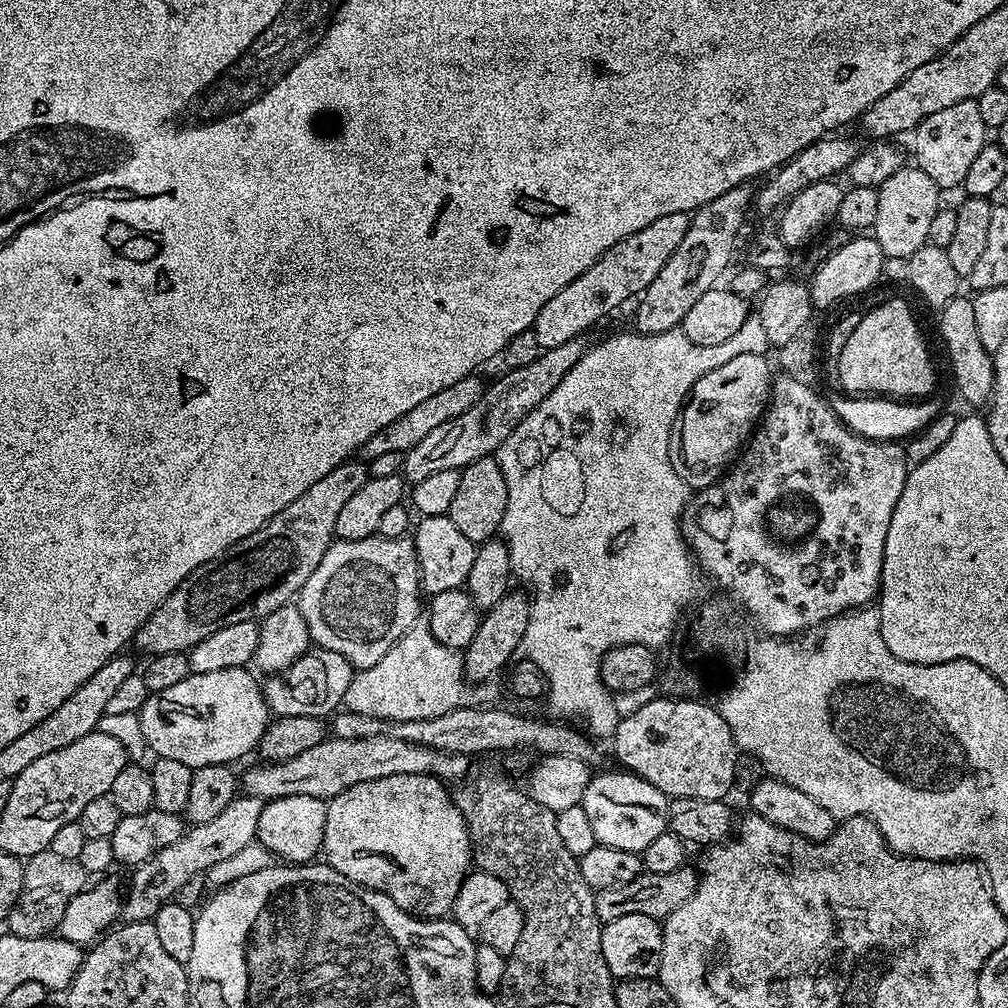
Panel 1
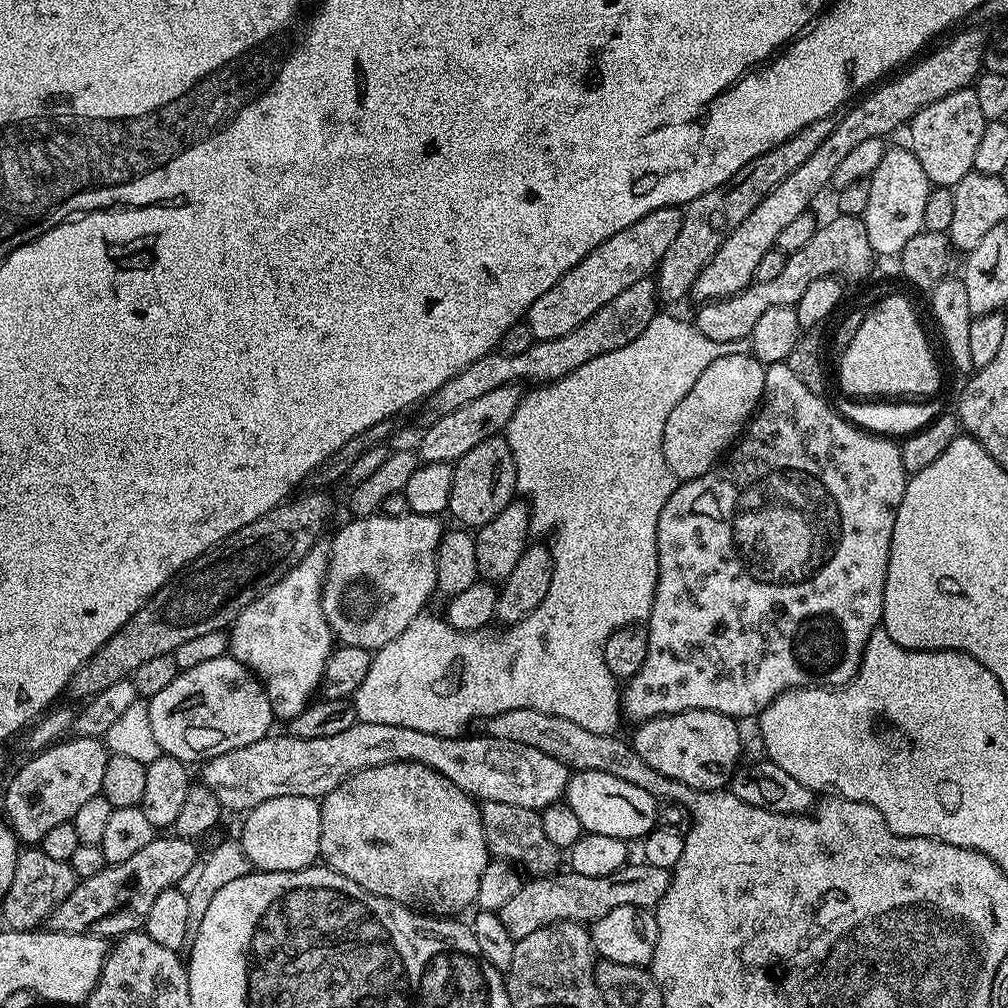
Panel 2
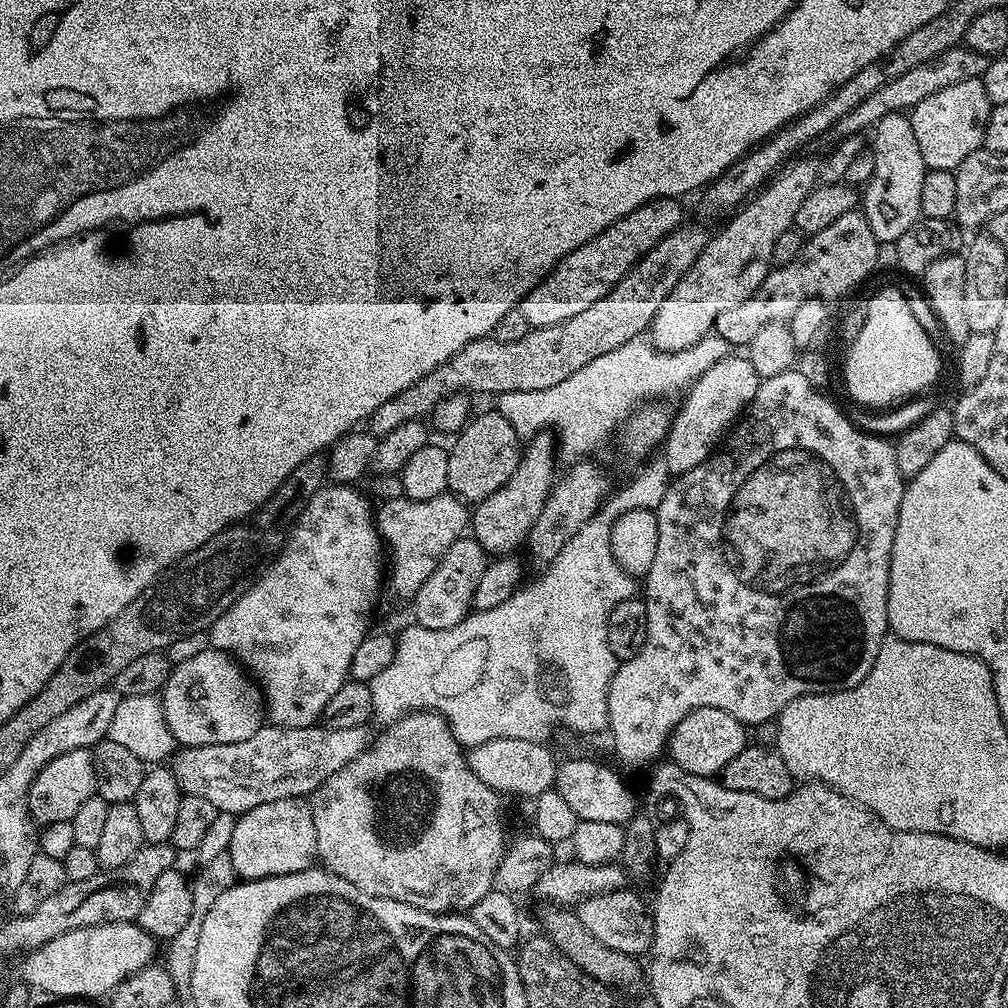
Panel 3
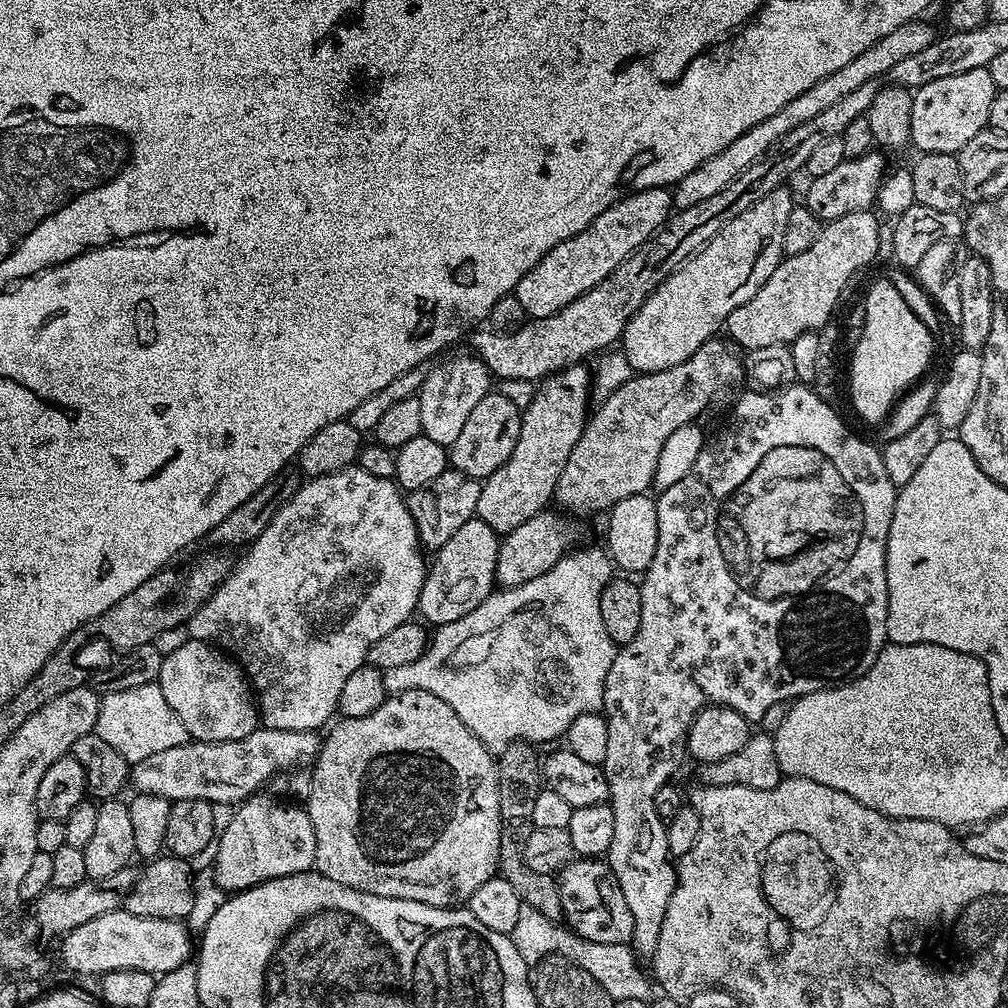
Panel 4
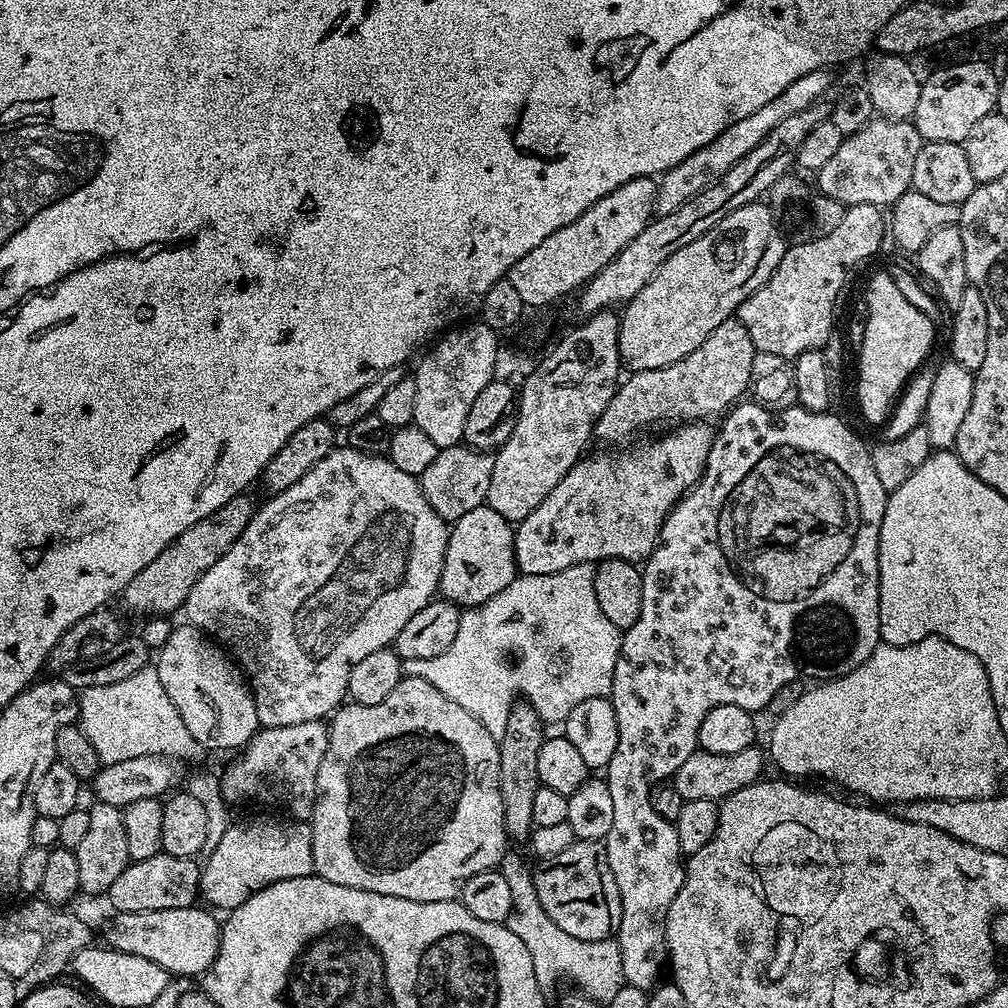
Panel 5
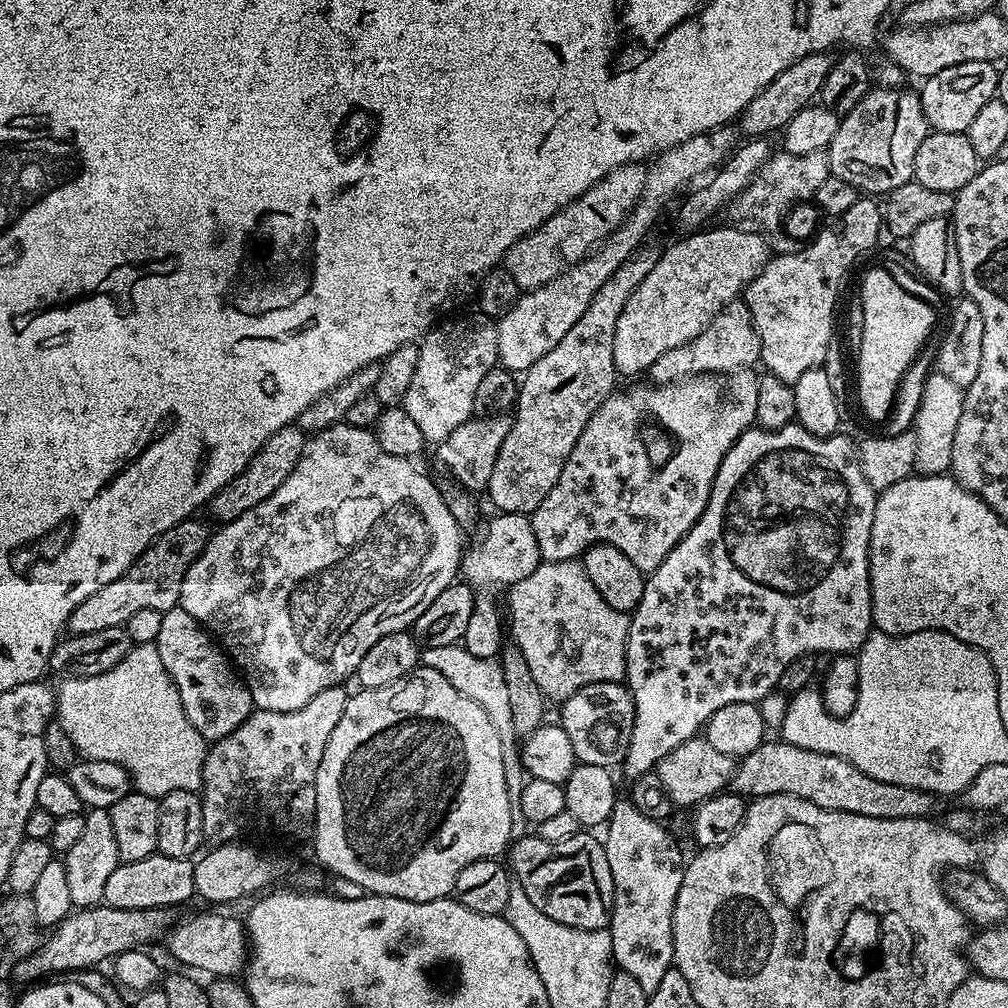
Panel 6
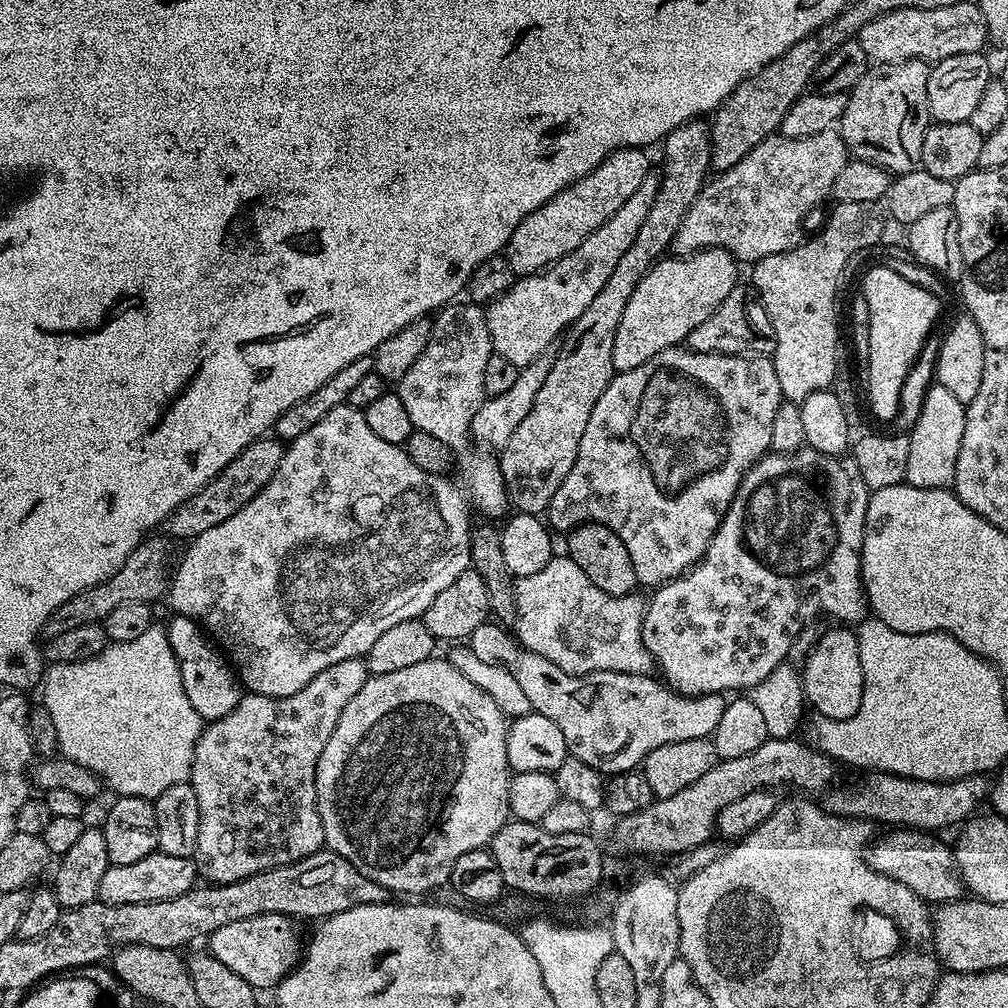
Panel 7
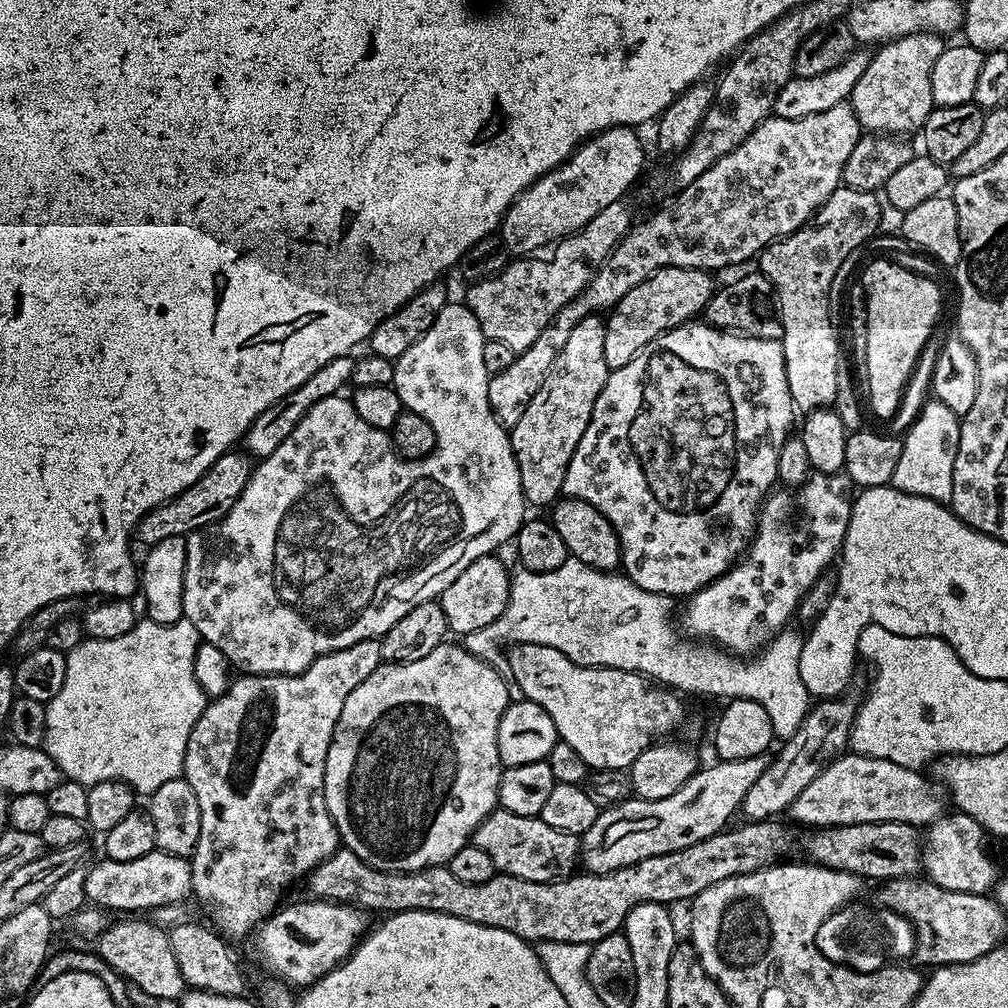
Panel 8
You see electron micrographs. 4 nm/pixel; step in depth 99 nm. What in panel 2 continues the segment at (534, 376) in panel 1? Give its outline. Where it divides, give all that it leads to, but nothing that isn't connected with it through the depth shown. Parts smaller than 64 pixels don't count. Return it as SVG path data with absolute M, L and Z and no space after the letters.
M519 383L498 386L498 390L489 390L487 394L482 394L482 398L474 398L474 402L466 402L466 406L458 406L458 410L438 418L438 422L427 425L423 429L424 437L420 440L420 448L418 447L419 459L425 464L452 464L460 460L462 454L466 454L466 450L474 450L478 442L503 433L510 418L514 418L514 410L518 410L520 405L520 388Z

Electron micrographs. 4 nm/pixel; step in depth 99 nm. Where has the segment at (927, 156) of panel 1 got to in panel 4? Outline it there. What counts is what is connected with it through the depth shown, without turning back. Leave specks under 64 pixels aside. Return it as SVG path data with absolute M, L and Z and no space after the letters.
M987 68L934 78L934 82L926 82L926 86L915 89L910 110L911 147L916 147L915 151L920 154L959 154L974 134L988 128L990 102L994 102L997 91Z

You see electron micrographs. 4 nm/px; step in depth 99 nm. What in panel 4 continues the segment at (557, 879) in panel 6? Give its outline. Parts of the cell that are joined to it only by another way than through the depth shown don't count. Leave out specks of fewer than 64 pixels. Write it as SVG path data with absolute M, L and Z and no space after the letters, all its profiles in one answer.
M576 858L564 865L558 873L563 919L567 927L584 940L599 944L631 945L634 934L634 917L622 898L622 890L600 858Z

